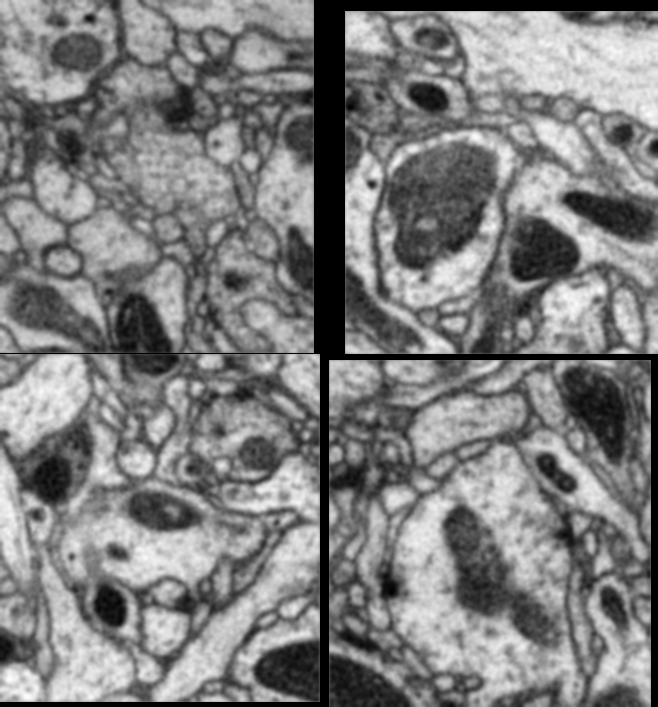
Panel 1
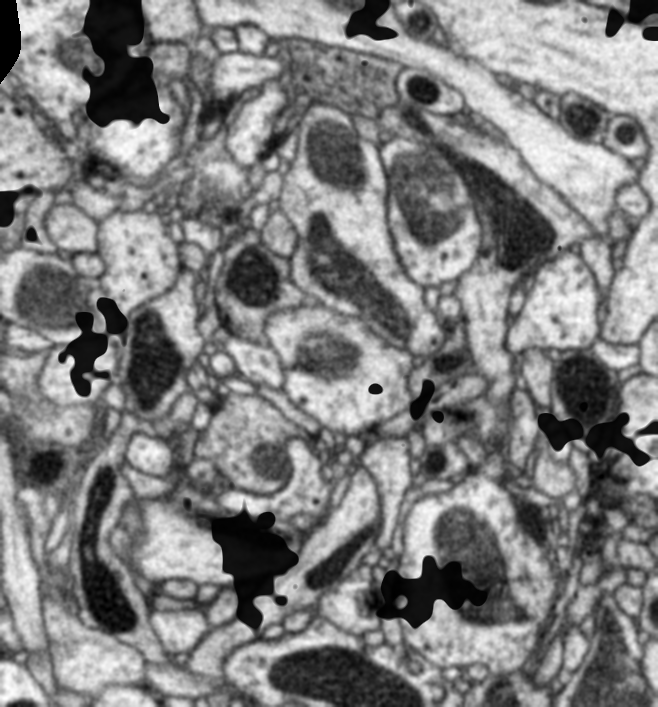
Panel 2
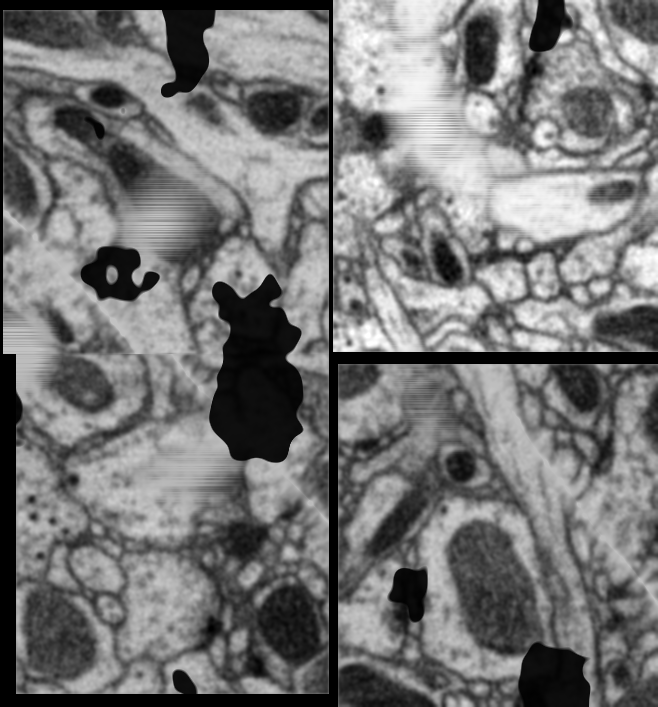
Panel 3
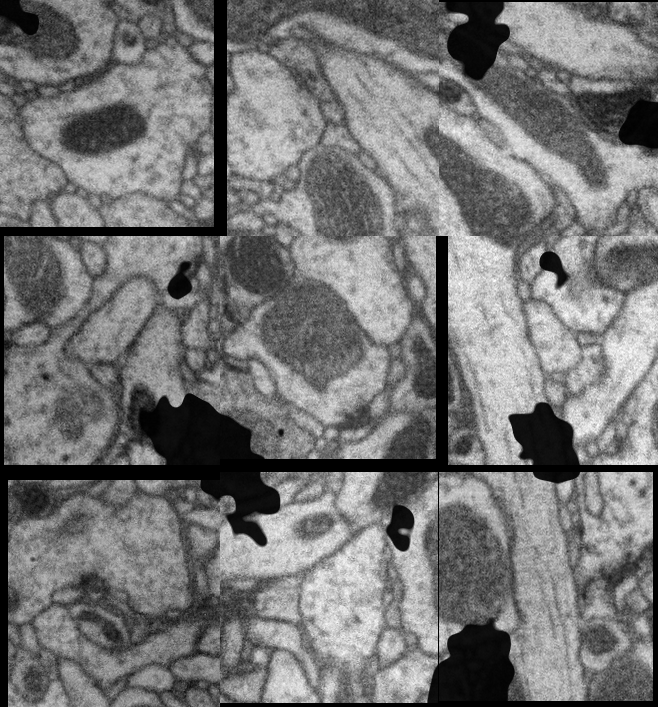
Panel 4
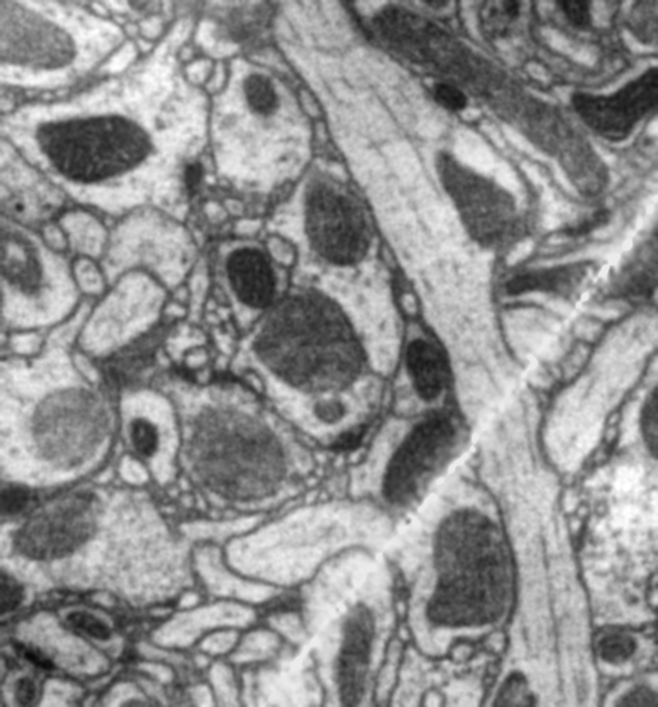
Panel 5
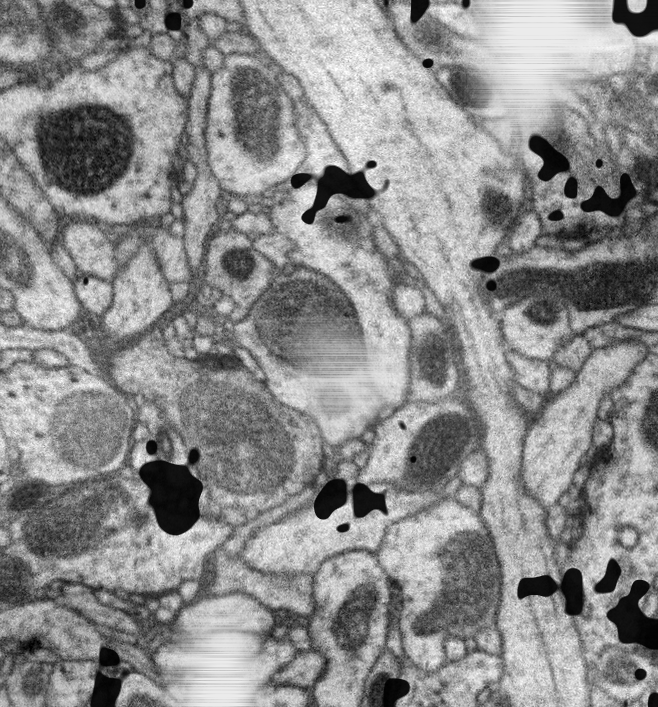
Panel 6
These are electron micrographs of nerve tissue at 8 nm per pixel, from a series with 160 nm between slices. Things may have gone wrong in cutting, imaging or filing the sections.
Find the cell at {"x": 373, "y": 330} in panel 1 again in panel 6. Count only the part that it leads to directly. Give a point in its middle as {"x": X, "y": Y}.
{"x": 334, "y": 236}

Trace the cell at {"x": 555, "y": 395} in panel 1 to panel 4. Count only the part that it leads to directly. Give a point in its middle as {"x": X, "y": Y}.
{"x": 558, "y": 348}

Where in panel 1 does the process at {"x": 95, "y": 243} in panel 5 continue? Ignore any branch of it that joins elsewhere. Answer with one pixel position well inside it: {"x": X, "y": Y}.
{"x": 39, "y": 231}

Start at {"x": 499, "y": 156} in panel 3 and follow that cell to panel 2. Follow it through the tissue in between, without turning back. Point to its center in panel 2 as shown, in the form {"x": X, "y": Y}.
{"x": 146, "y": 486}

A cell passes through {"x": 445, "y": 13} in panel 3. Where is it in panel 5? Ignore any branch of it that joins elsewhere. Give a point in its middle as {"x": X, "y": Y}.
{"x": 131, "y": 309}

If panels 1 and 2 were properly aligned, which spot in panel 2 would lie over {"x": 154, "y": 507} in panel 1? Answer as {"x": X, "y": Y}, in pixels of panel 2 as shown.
{"x": 164, "y": 505}

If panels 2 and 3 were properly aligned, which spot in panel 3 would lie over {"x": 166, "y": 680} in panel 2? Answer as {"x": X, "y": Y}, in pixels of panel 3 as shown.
{"x": 492, "y": 333}

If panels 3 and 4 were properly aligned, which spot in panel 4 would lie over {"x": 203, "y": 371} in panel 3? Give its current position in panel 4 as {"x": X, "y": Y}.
{"x": 187, "y": 39}

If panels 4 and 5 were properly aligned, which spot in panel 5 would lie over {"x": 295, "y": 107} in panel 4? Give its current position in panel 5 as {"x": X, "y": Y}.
{"x": 284, "y": 112}

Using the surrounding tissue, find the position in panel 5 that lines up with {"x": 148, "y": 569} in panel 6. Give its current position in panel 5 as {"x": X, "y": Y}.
{"x": 141, "y": 576}

